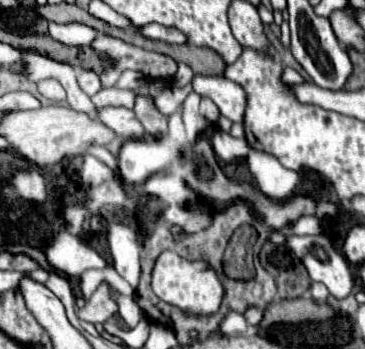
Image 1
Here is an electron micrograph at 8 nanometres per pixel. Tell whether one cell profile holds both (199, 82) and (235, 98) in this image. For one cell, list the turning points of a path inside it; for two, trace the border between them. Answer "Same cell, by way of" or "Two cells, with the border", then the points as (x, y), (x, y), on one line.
Same cell, by way of (217, 89)

